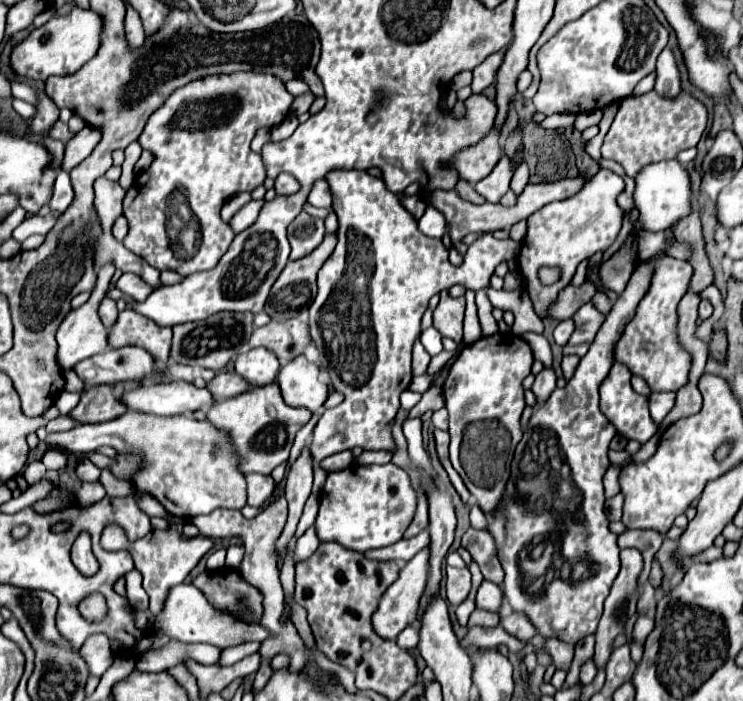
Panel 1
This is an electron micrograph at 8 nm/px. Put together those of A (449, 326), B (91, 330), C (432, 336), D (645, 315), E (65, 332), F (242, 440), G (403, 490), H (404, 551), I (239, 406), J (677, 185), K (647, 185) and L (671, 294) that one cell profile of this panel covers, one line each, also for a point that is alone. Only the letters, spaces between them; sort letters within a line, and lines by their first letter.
A
B E
C
D L
F I
G
H
J K

